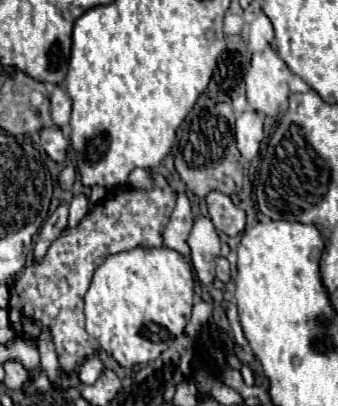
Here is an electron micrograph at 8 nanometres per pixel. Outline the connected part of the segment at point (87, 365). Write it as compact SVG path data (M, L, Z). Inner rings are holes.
M91 357L87 361L83 361L83 365L79 367L79 379L85 385L91 385L93 381L97 381L97 377L103 371L103 363L99 361L99 357Z

